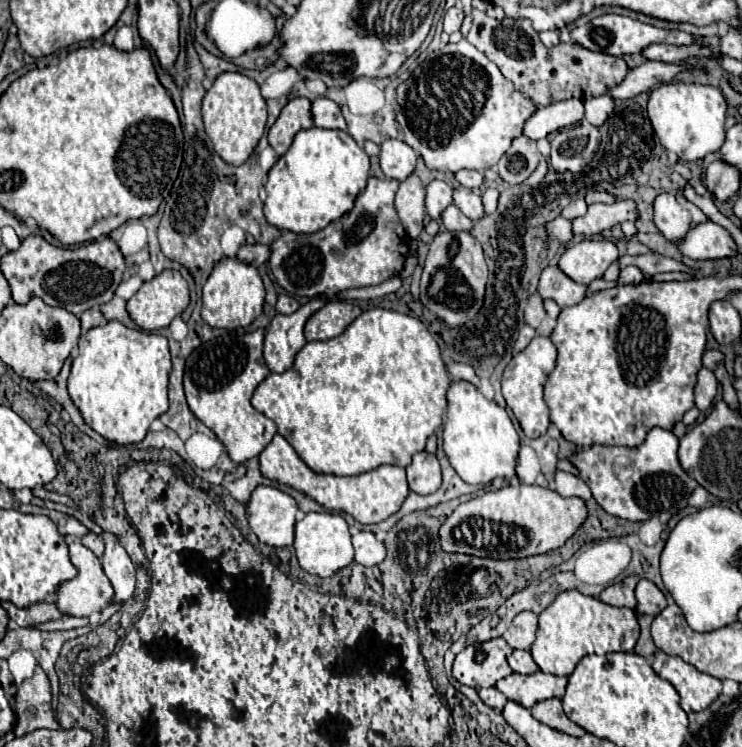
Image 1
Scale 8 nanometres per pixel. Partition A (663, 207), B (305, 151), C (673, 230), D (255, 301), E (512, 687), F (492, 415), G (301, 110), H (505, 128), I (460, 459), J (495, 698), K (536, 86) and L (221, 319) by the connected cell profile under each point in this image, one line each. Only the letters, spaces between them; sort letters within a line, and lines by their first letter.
A C
B
D L
E
F I
G
H
J
K

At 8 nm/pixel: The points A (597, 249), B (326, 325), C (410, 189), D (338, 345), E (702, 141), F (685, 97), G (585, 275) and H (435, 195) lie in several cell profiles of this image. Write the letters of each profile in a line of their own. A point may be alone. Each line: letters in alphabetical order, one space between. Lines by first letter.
A G
B
C
D
E F
H

